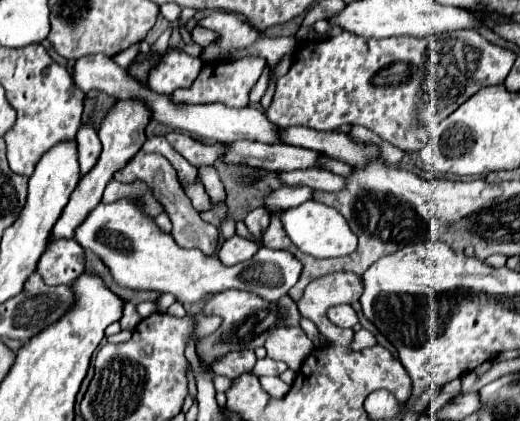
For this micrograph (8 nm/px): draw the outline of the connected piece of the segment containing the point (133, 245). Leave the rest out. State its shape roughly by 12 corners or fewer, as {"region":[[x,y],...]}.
{"region":[[127,199],[73,239],[119,285],[197,303],[225,289],[269,303],[303,269],[260,246],[247,263],[177,247]]}

